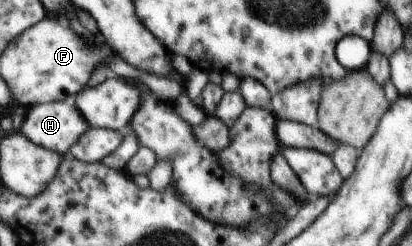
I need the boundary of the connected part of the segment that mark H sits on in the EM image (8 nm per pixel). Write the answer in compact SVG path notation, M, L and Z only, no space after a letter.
M77 96L63 101L44 103L30 109L22 133L47 149L69 156L73 146L92 128L78 106Z

